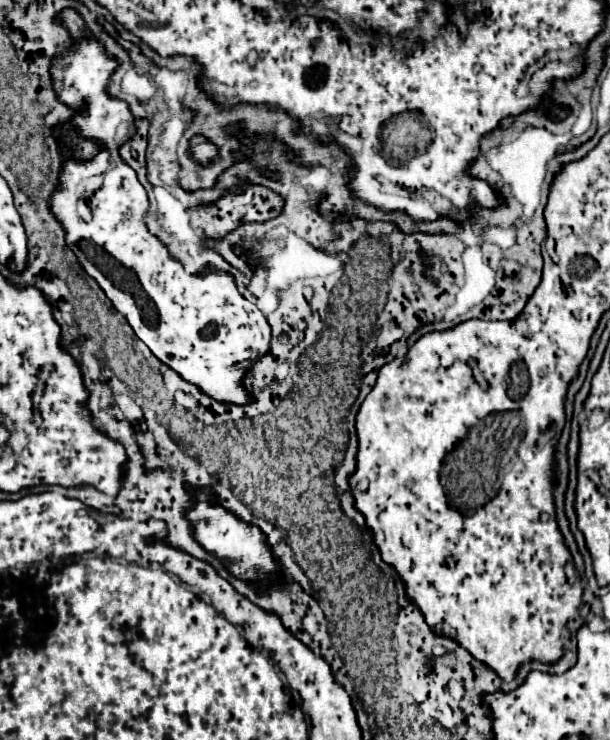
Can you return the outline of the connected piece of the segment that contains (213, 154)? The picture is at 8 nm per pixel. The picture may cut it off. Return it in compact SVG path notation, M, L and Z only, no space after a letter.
M194 135L190 139L190 159L198 167L210 167L216 157L218 157L218 147L212 141L200 135Z

